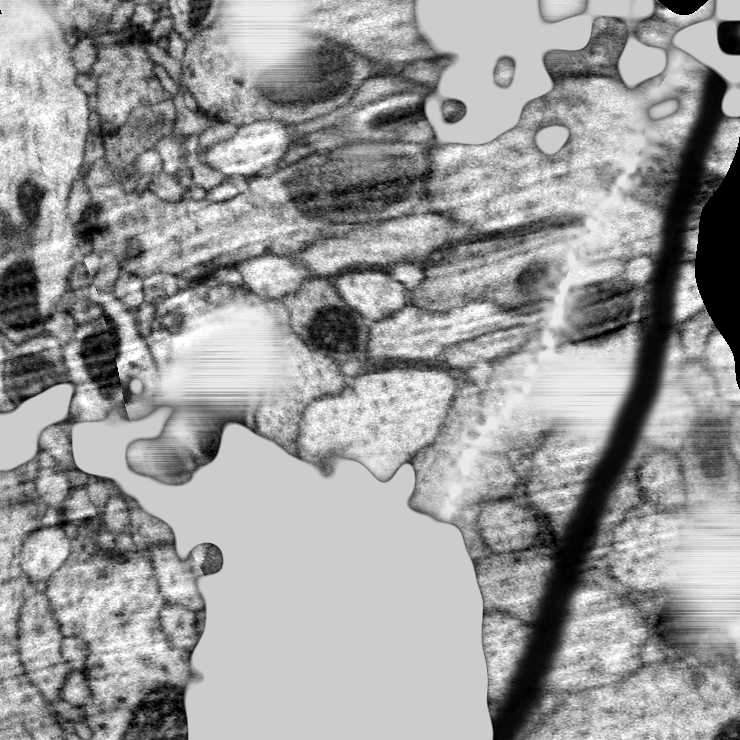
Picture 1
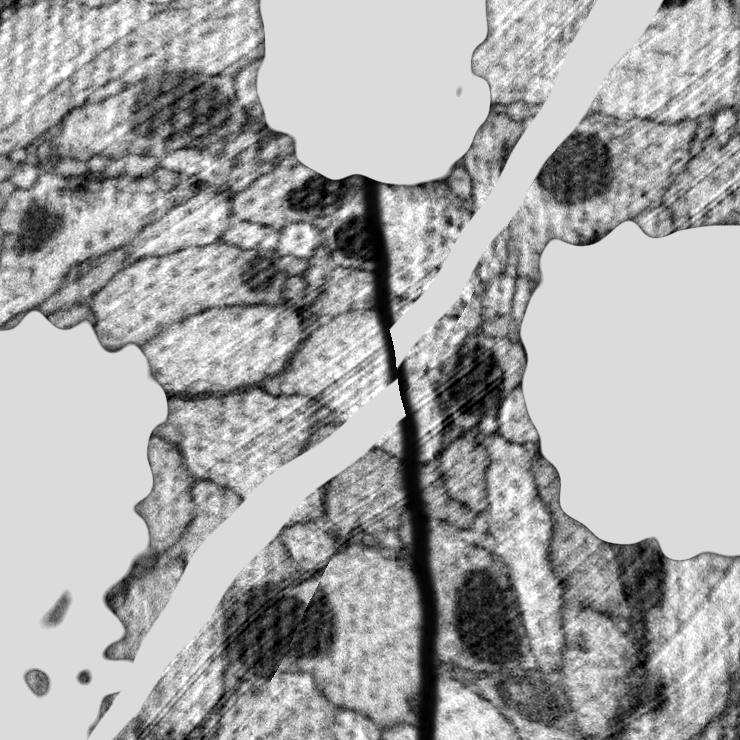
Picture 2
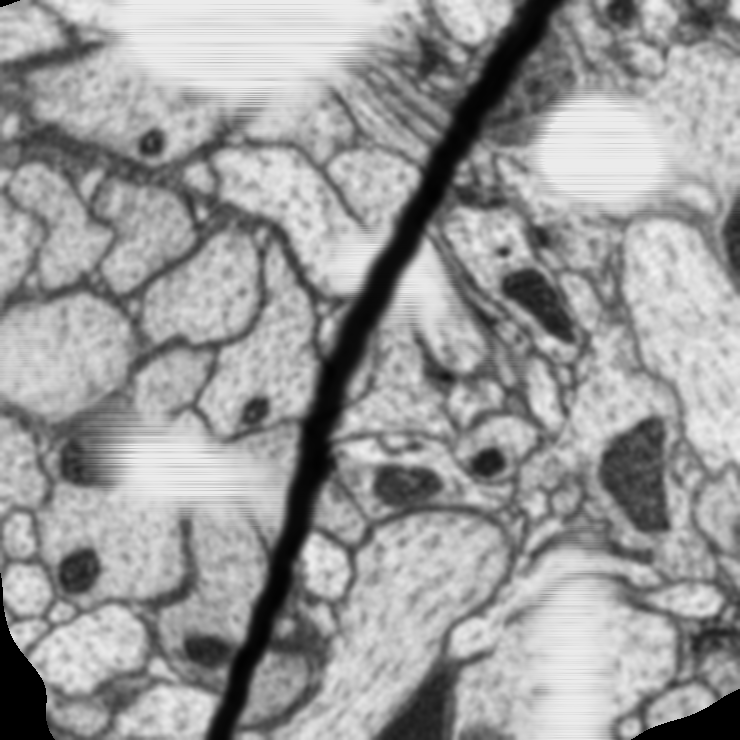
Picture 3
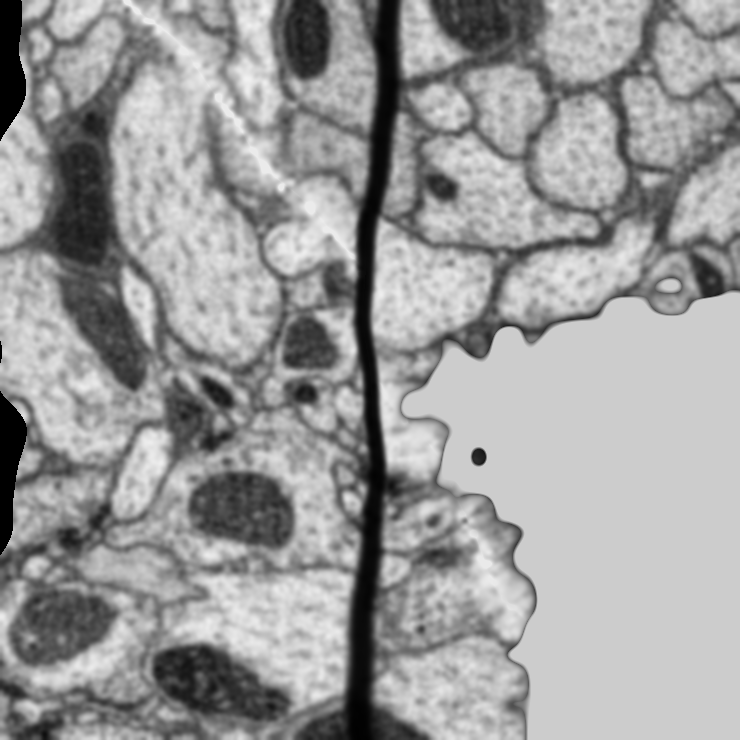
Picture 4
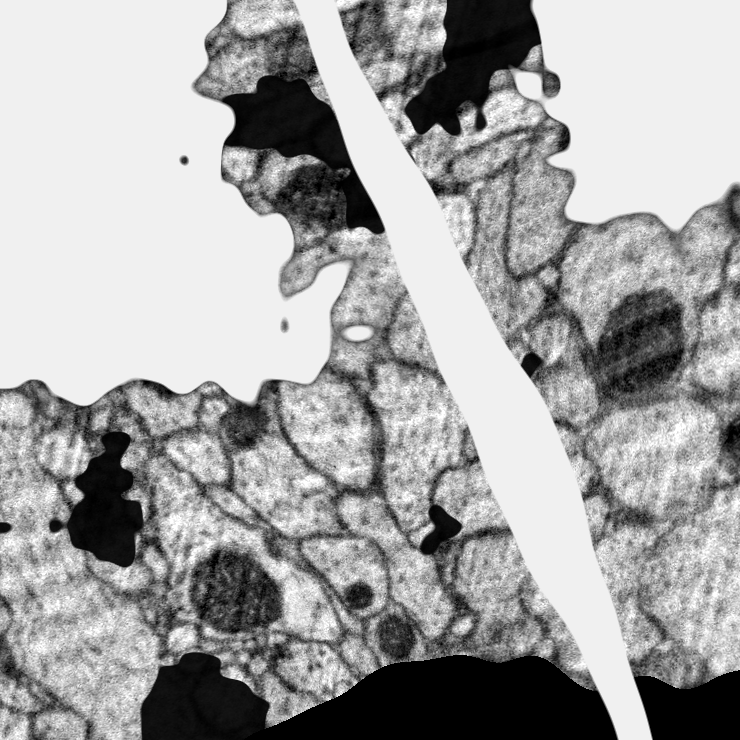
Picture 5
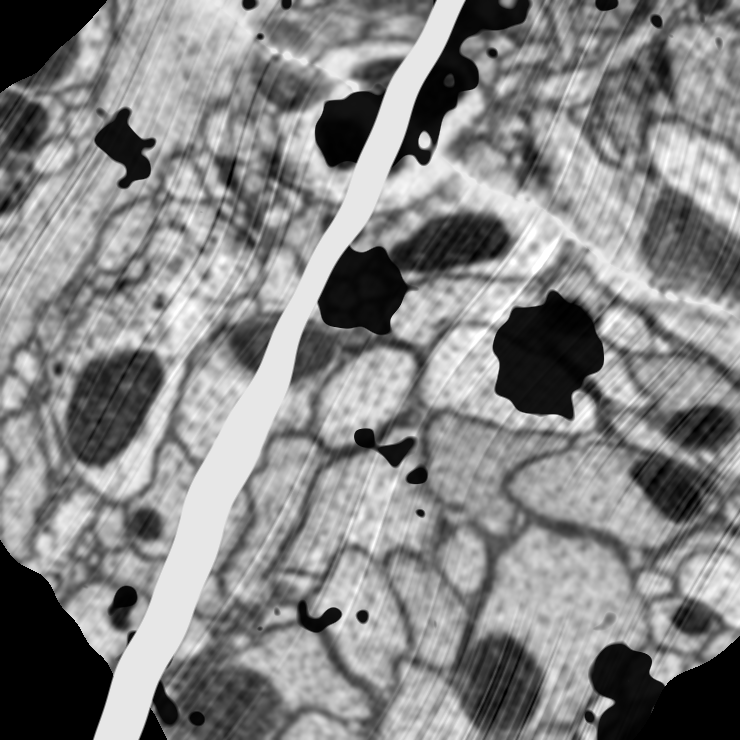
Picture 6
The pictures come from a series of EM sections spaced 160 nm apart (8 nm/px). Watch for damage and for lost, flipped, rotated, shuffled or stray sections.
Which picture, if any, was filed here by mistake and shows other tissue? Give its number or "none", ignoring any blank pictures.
none

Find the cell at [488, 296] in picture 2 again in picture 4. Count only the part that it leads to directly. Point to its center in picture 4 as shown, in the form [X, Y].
[352, 406]

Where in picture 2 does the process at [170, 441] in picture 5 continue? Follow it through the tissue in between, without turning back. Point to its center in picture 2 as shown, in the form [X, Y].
[189, 226]

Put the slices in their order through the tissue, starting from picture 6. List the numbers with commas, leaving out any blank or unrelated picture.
6, 1, 5, 2, 4, 3

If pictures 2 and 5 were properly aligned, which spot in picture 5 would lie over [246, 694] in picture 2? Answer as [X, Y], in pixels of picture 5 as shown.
[698, 346]

